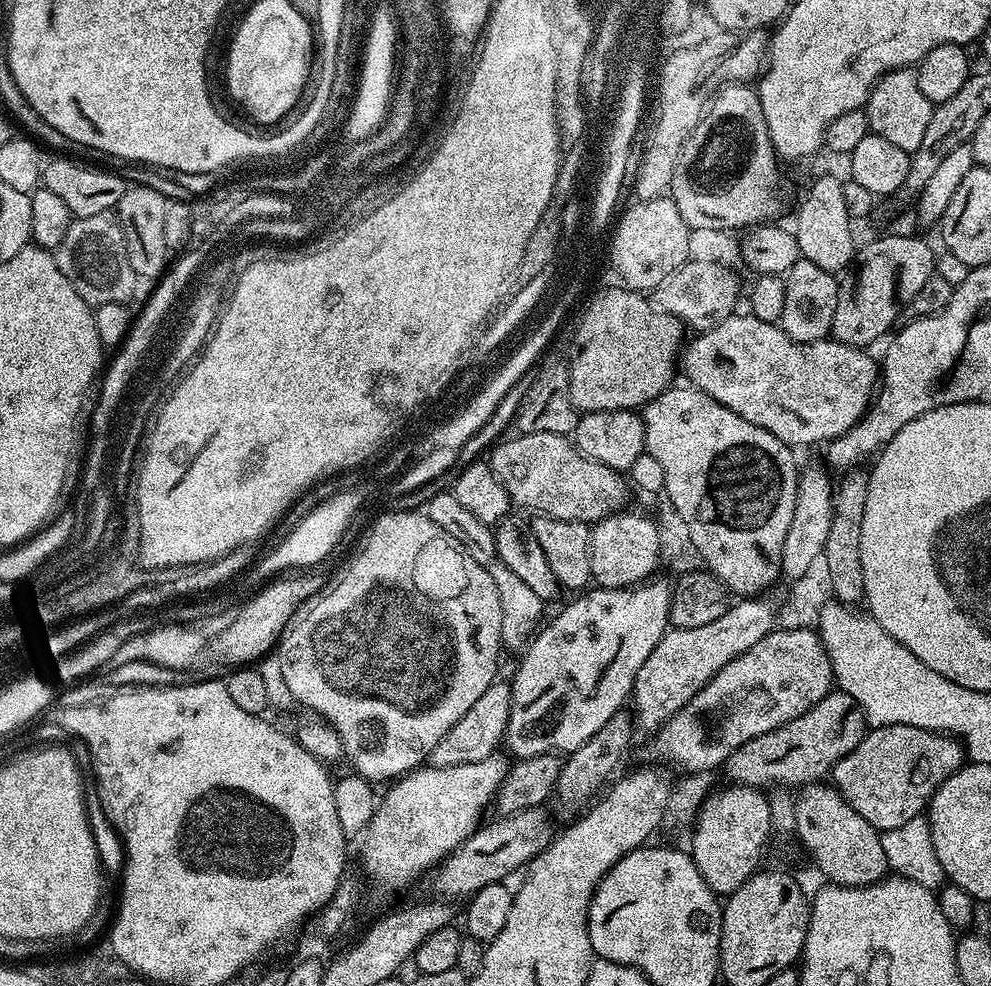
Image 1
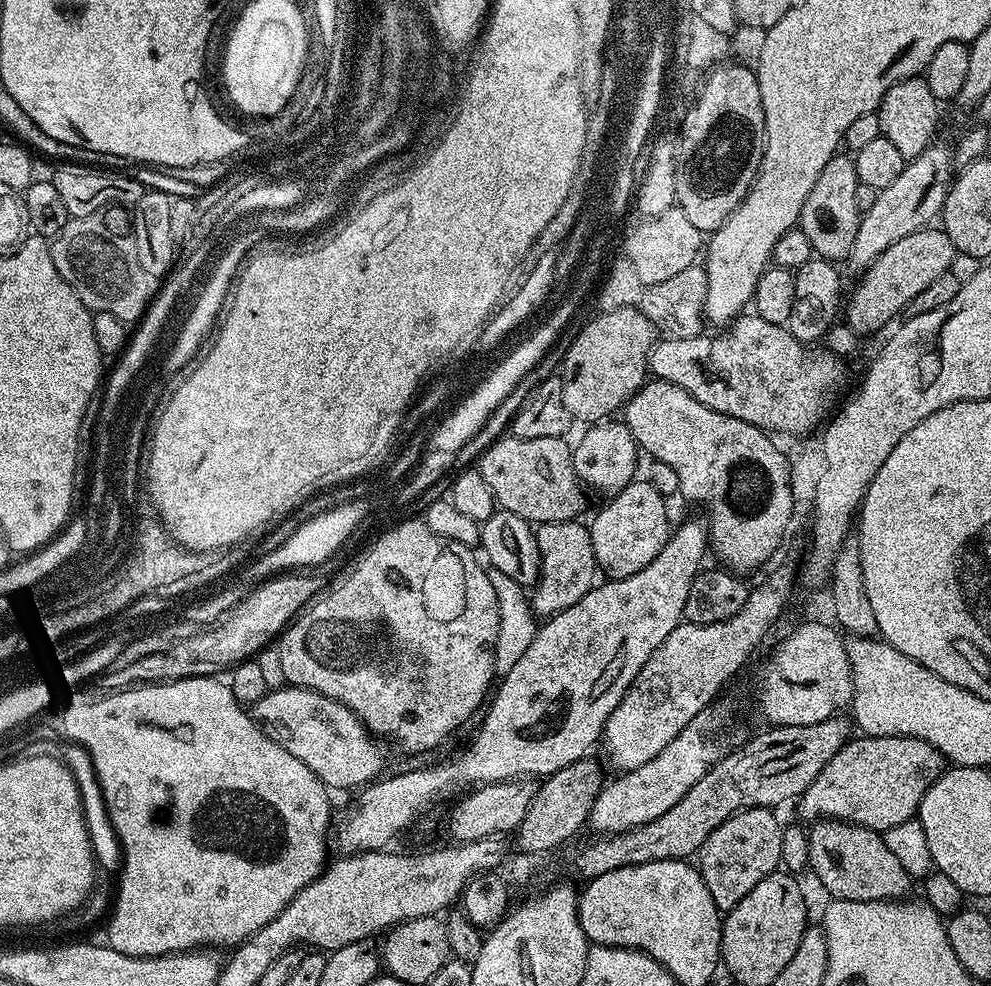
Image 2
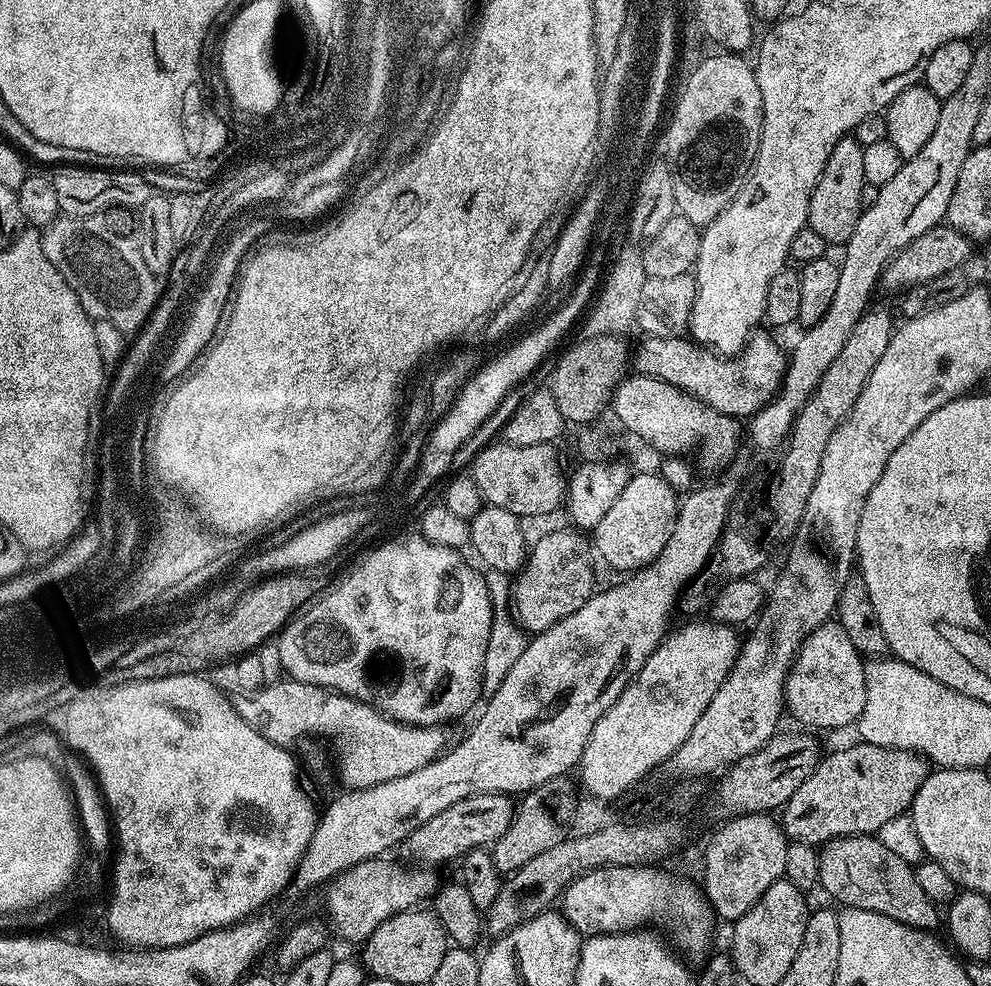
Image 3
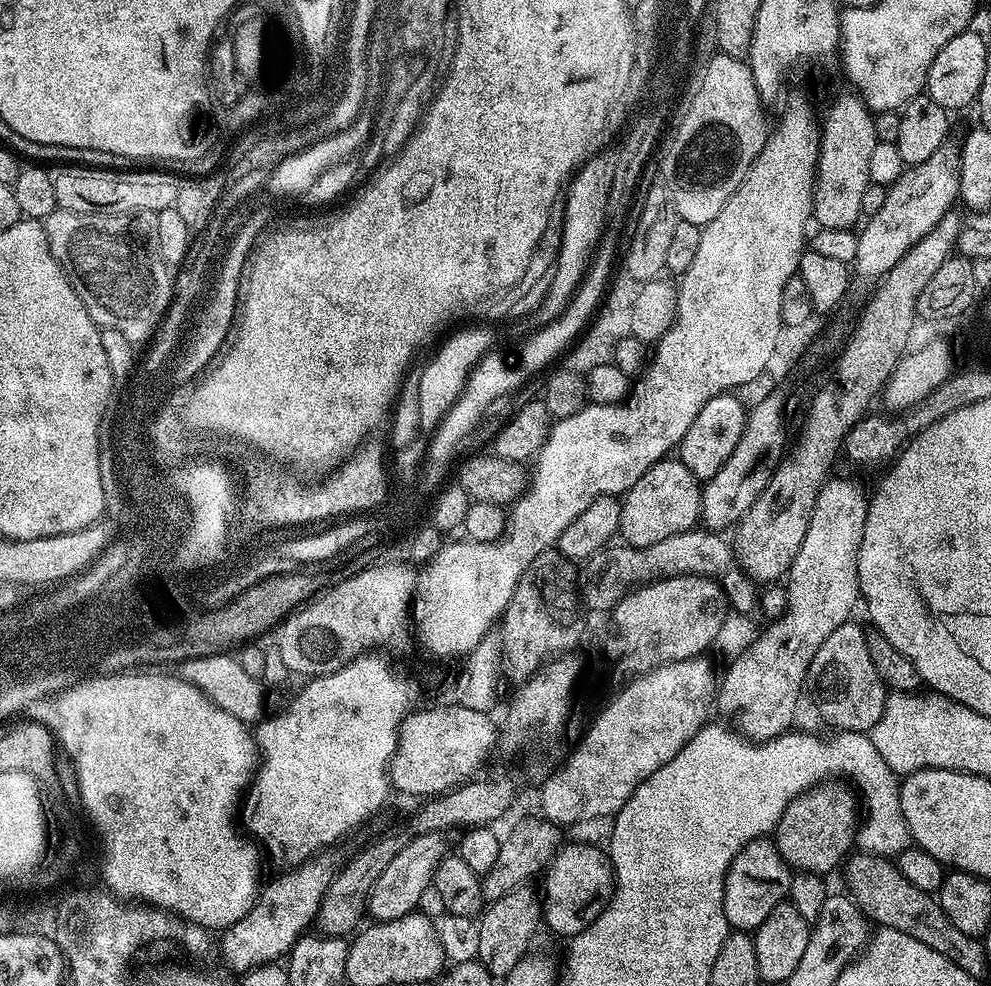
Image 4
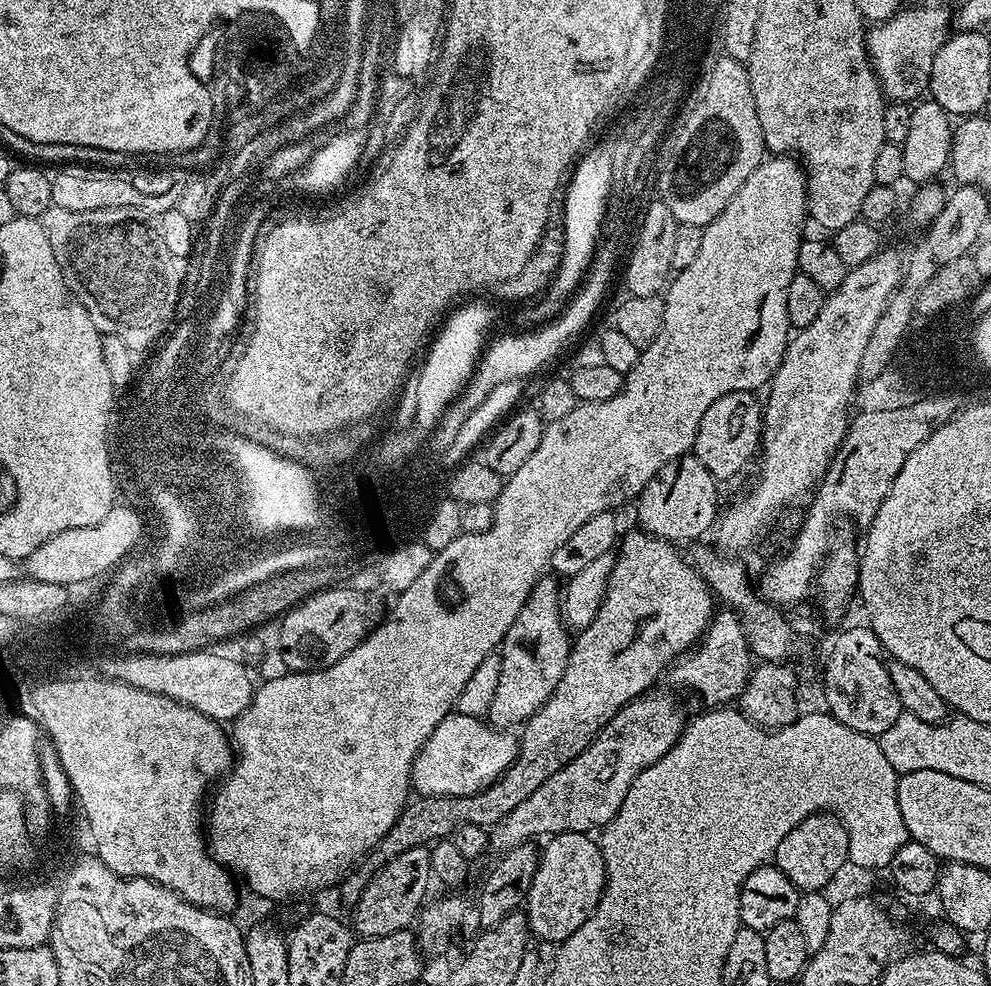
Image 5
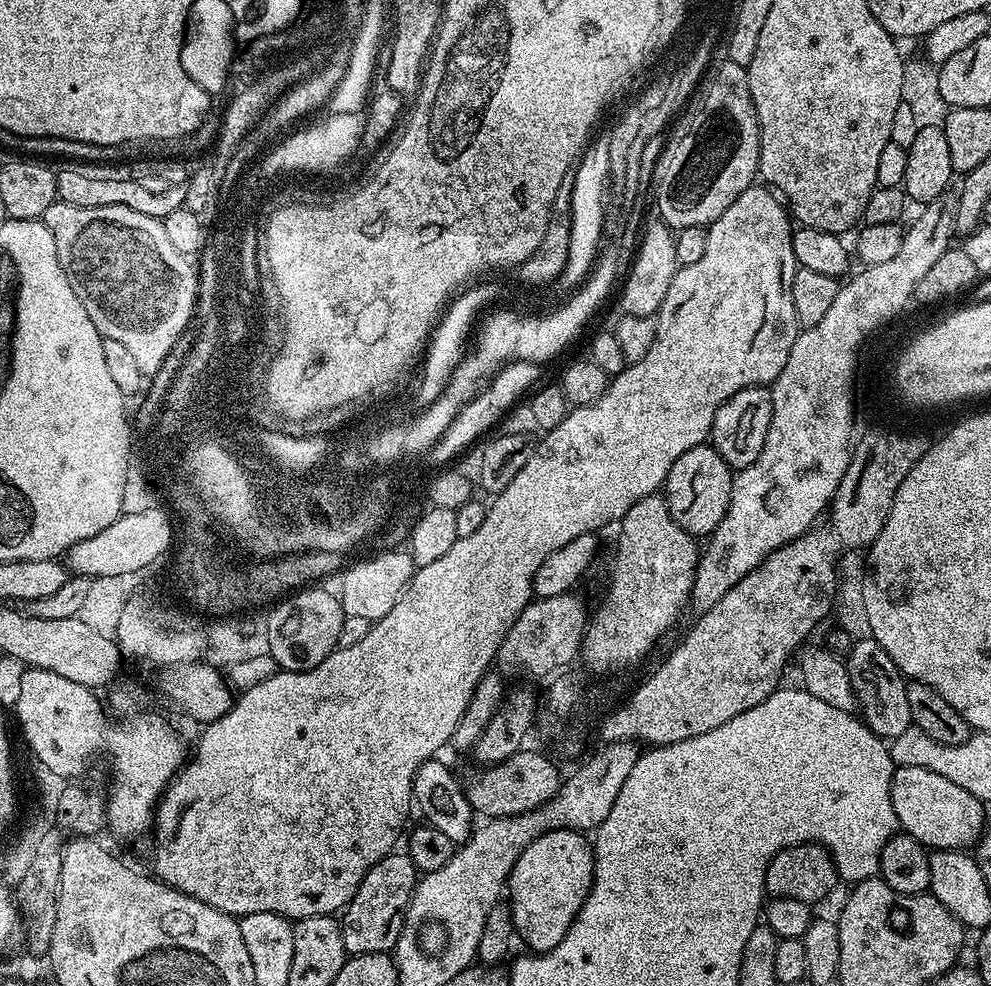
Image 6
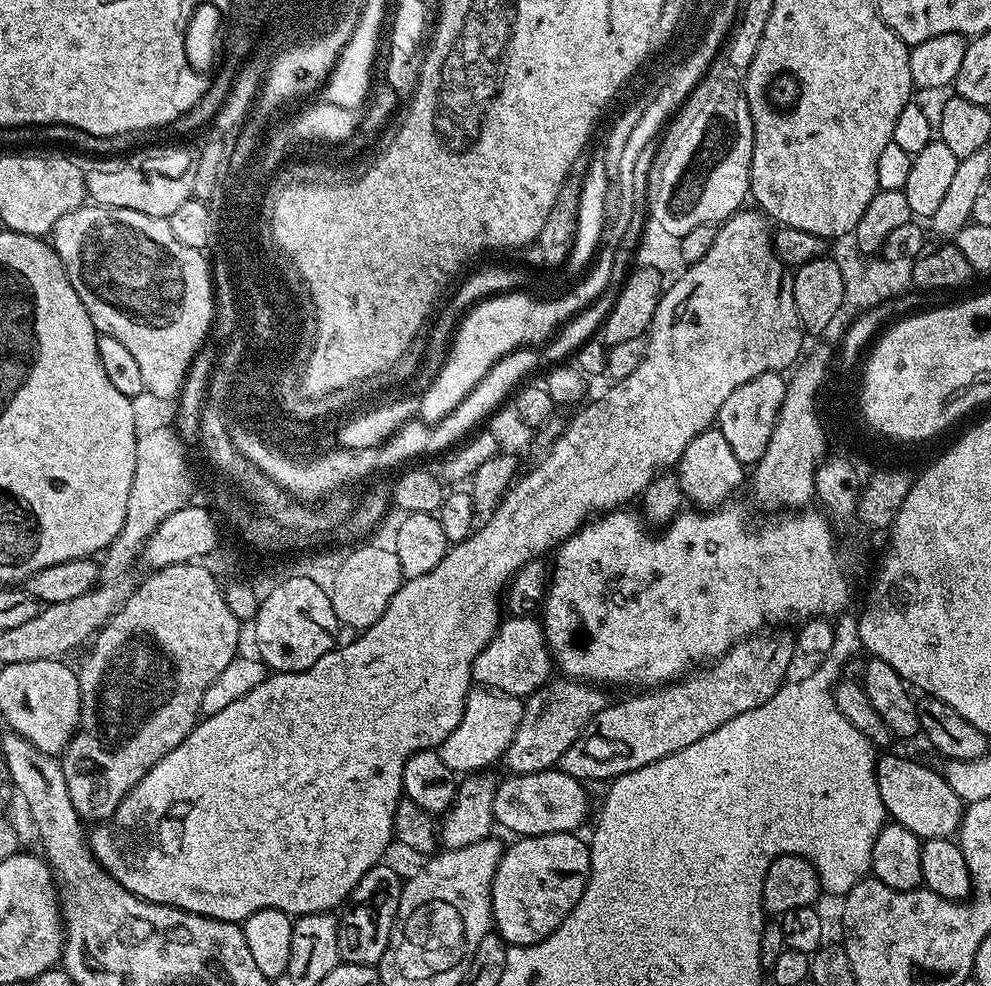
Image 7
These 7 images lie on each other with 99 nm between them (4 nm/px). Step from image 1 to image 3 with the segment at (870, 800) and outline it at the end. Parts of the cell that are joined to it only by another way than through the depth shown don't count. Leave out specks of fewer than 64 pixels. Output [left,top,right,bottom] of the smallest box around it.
[782,742,930,846]

